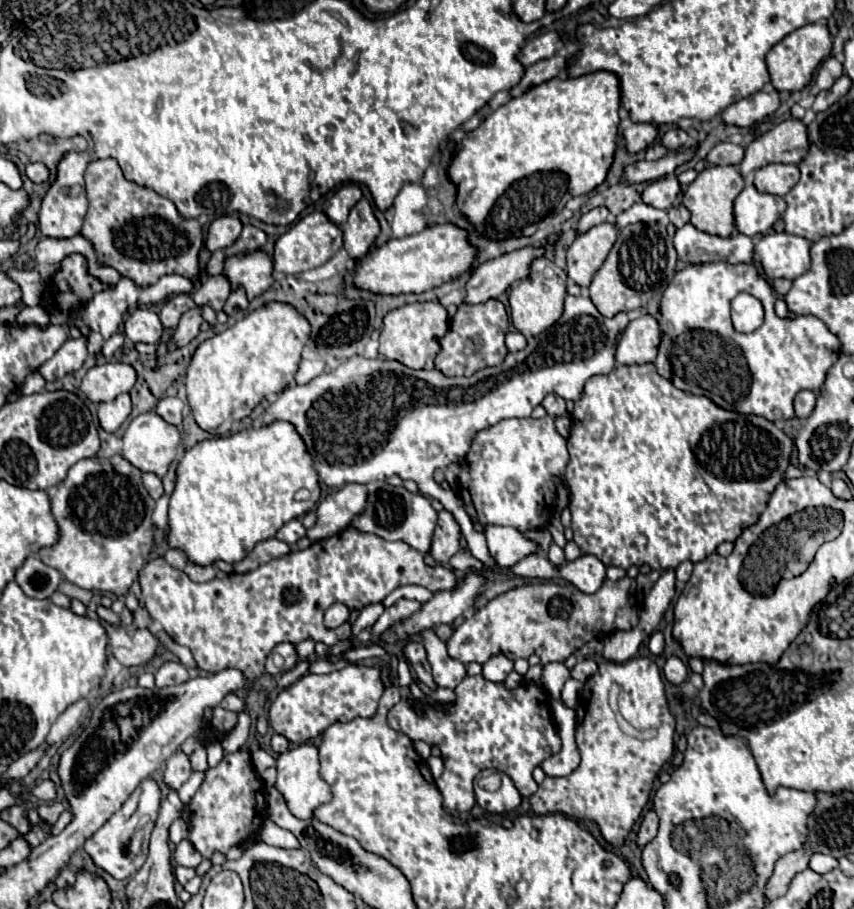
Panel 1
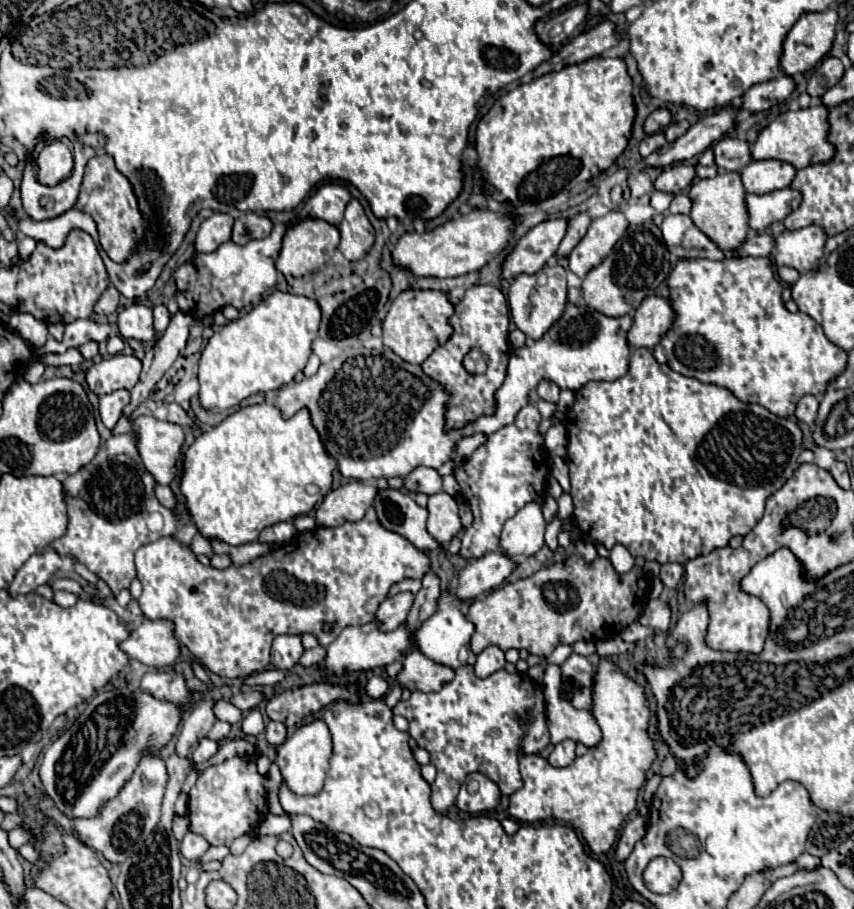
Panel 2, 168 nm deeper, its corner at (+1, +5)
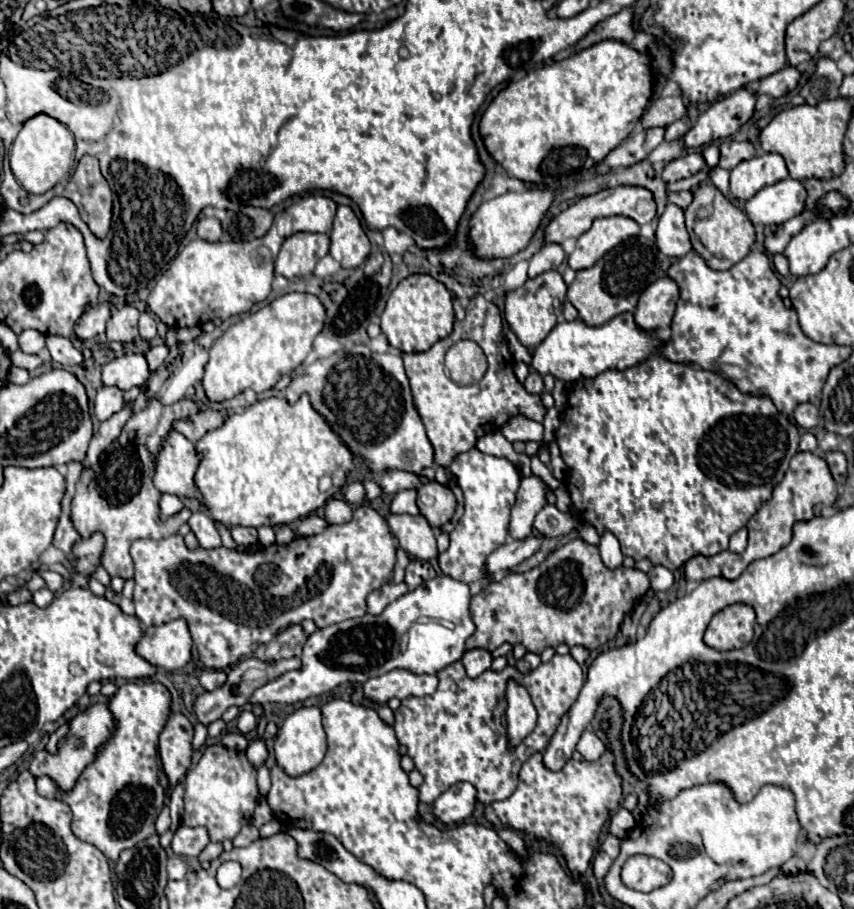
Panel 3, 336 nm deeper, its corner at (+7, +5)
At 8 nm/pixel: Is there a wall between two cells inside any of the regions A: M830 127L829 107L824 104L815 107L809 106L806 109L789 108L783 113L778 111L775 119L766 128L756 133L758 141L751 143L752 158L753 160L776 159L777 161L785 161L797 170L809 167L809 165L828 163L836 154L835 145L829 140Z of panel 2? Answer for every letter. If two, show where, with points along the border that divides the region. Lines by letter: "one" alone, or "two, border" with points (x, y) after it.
A: one

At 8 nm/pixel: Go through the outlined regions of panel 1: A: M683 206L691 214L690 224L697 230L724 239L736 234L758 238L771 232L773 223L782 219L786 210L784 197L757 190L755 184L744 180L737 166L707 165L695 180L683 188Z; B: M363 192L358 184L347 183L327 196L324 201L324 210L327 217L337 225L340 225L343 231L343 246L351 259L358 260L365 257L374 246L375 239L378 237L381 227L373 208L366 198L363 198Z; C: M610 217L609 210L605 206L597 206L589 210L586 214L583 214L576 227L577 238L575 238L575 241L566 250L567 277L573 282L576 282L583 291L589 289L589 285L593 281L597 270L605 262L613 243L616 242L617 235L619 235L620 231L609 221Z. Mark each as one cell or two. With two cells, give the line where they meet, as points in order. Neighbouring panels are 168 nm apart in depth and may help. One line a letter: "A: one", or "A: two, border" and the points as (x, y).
A: two, border (747, 181), (733, 200), (733, 222), (734, 228), (737, 231)
B: two, border (361, 196), (350, 211), (341, 225)
C: two, border (608, 220), (593, 225), (578, 234)

